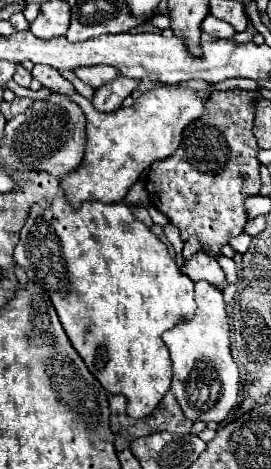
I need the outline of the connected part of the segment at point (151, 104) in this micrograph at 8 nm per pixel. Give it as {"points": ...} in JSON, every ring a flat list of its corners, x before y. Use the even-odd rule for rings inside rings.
{"points":[[37,64,31,74,49,90,61,90,63,94,73,94,81,110,87,116,87,148,85,148,85,162,81,162,81,170,73,170,69,178,61,178,61,186,65,196,71,200,71,206,81,206,85,200,101,200,121,202,127,190,137,182,141,172,151,166,155,160,169,158,177,150,183,138,183,130,193,122,199,120,205,112,205,98,197,94,197,90,185,86,155,86,143,92,131,108,119,108,111,114,97,112,91,100,83,98,73,90,73,84,65,80,59,70]]}

